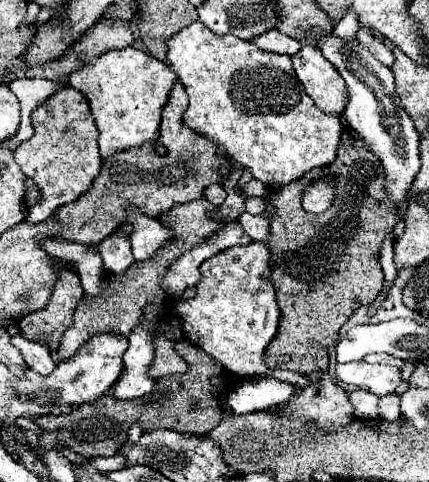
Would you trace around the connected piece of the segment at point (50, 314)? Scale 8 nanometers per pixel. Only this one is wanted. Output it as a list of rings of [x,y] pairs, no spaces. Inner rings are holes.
[[[61,268],[47,306],[43,310],[31,312],[19,320],[23,336],[37,342],[39,334],[47,332],[49,344],[53,348],[57,348],[63,332],[71,326],[73,310],[77,308],[81,296],[83,296],[83,290],[81,290],[75,270]]]

